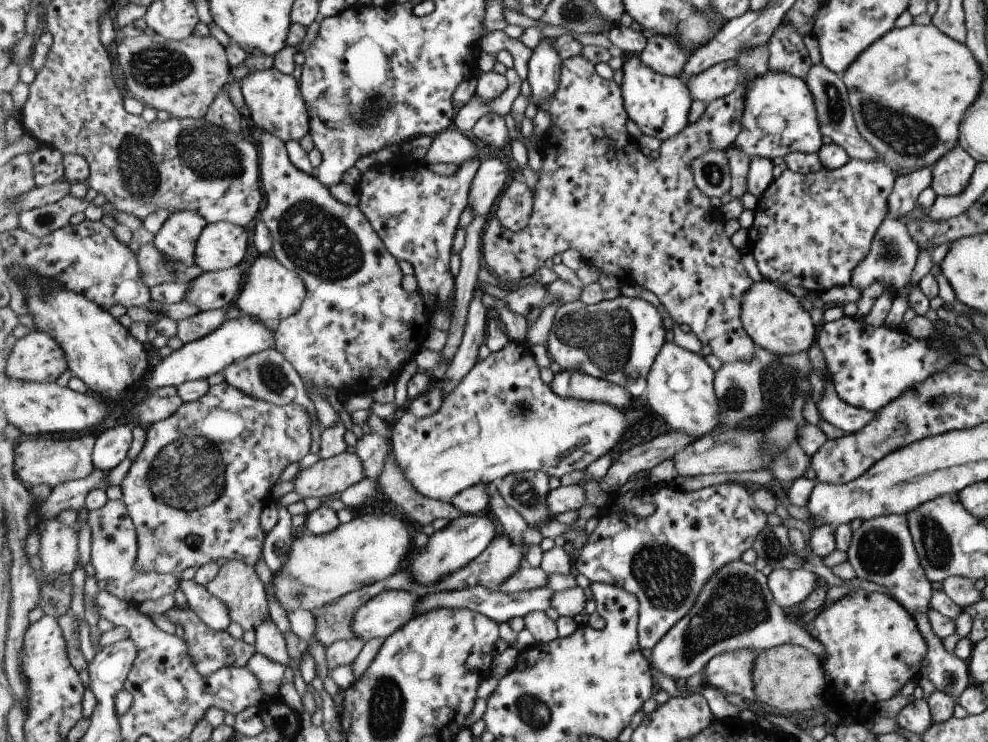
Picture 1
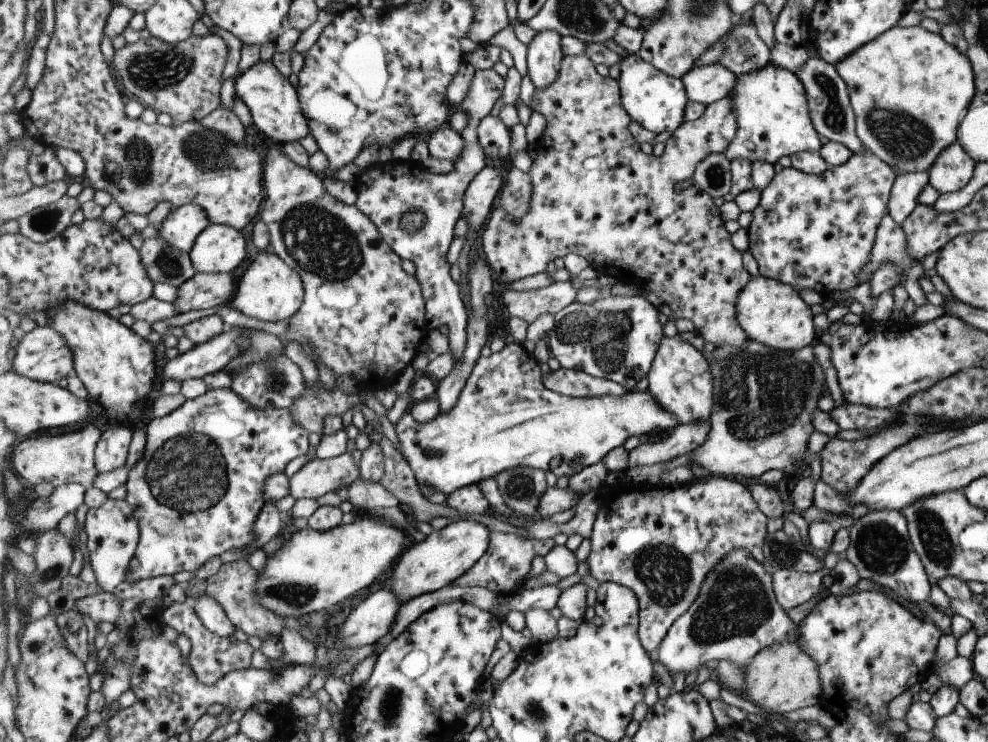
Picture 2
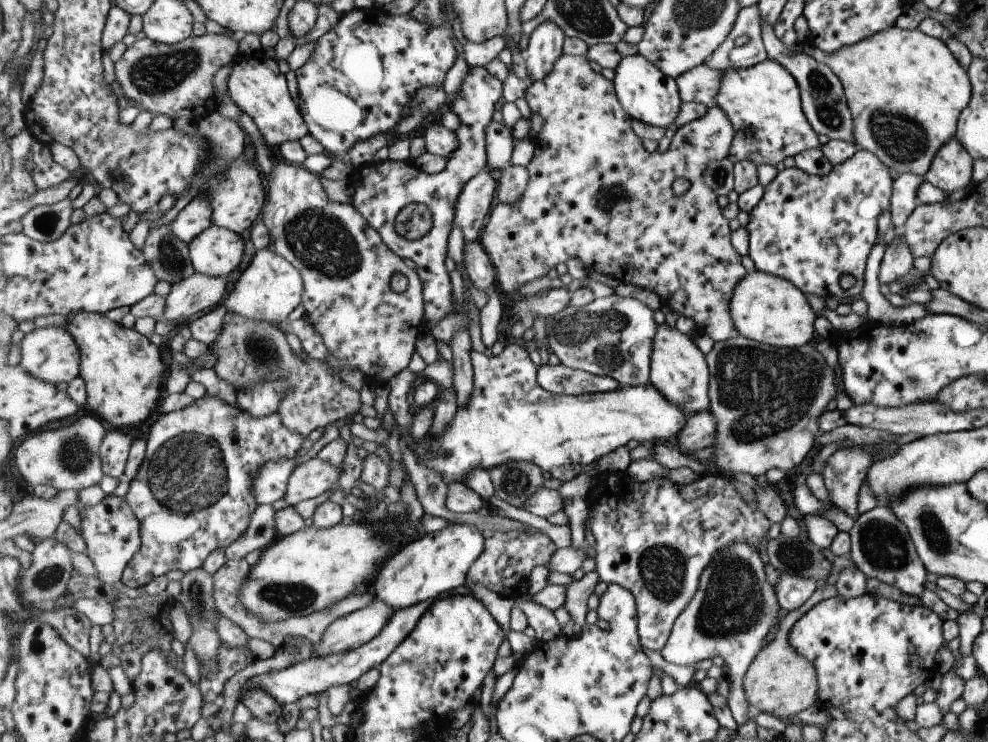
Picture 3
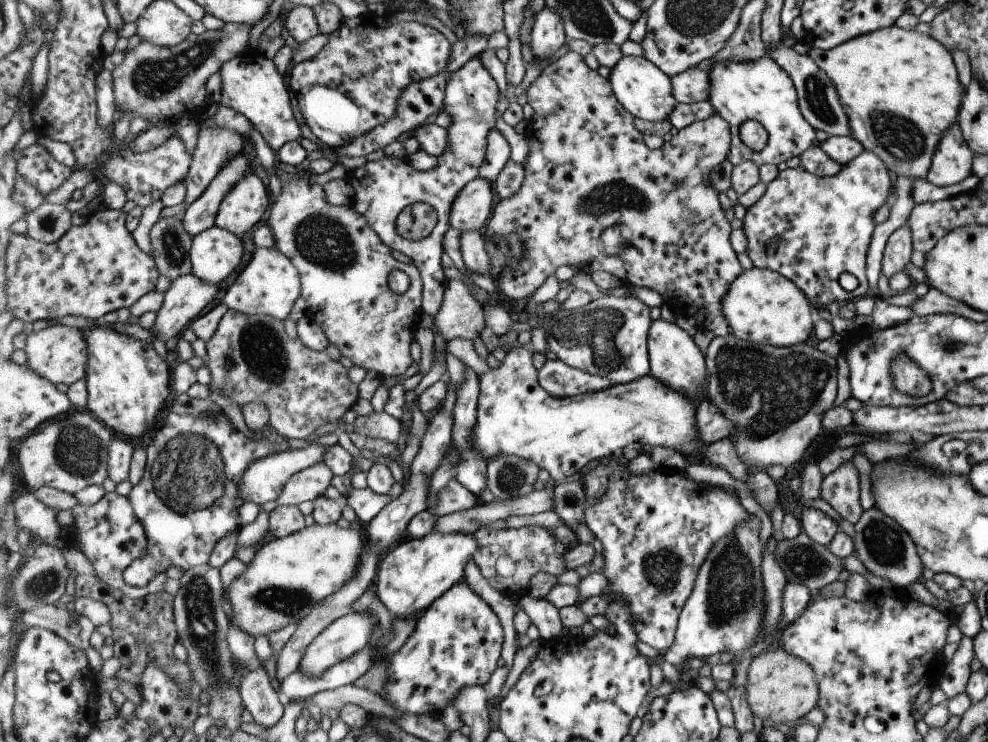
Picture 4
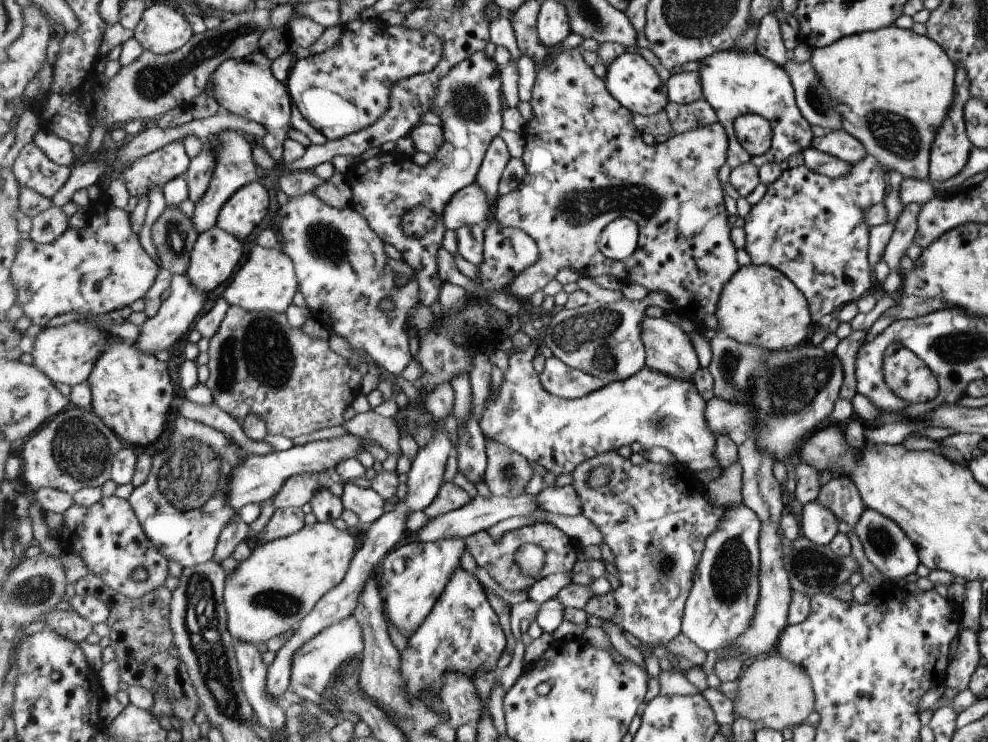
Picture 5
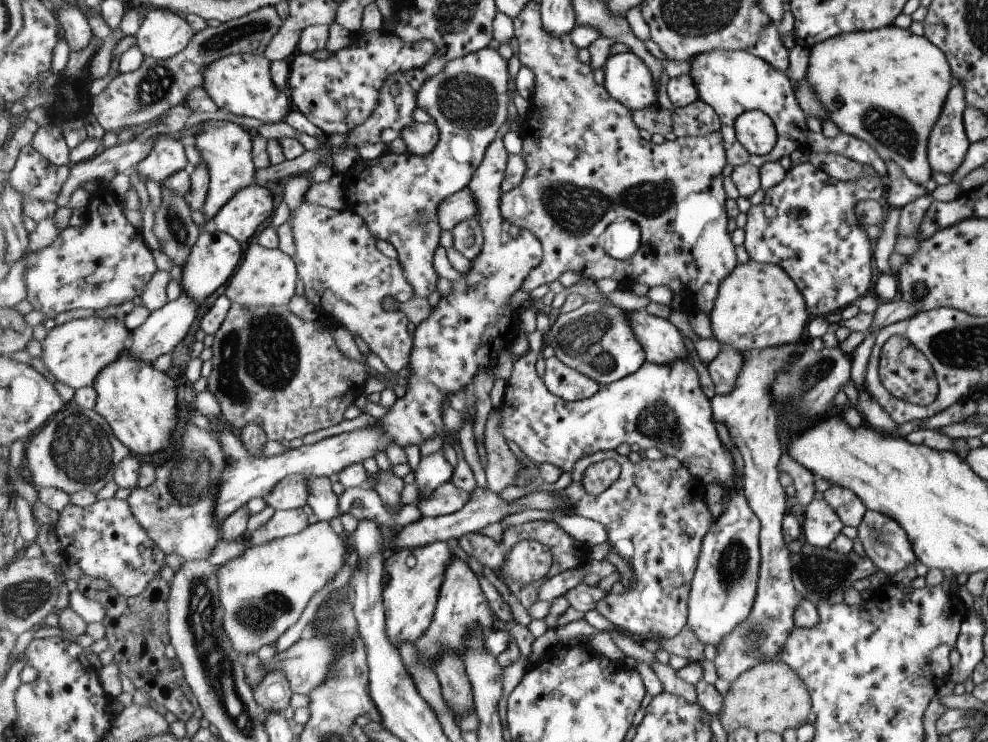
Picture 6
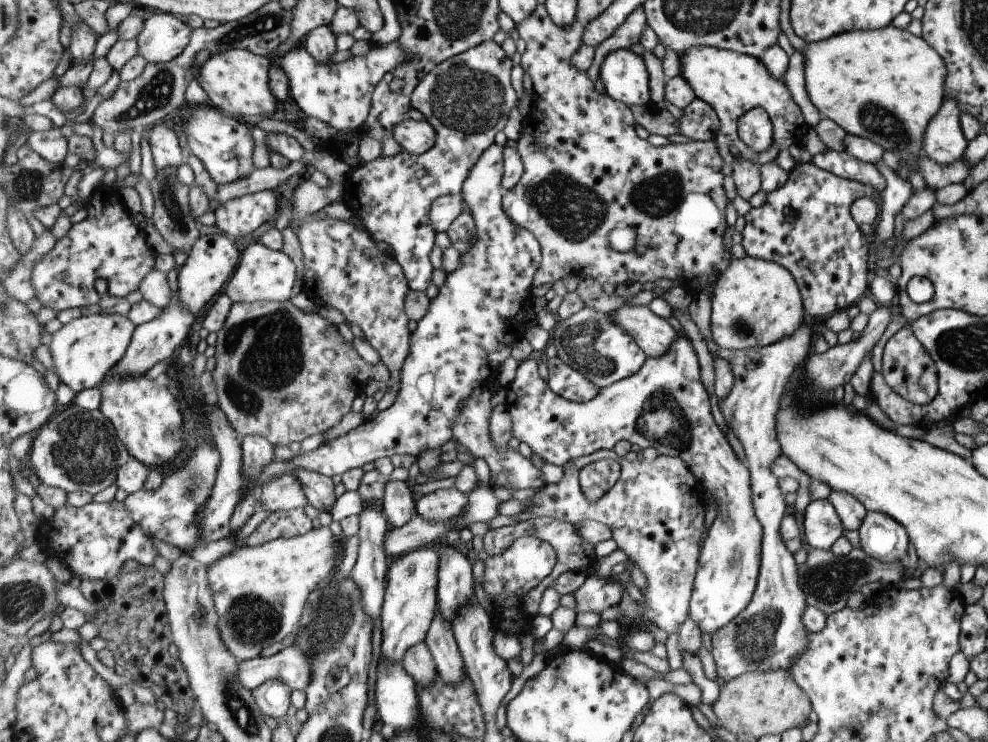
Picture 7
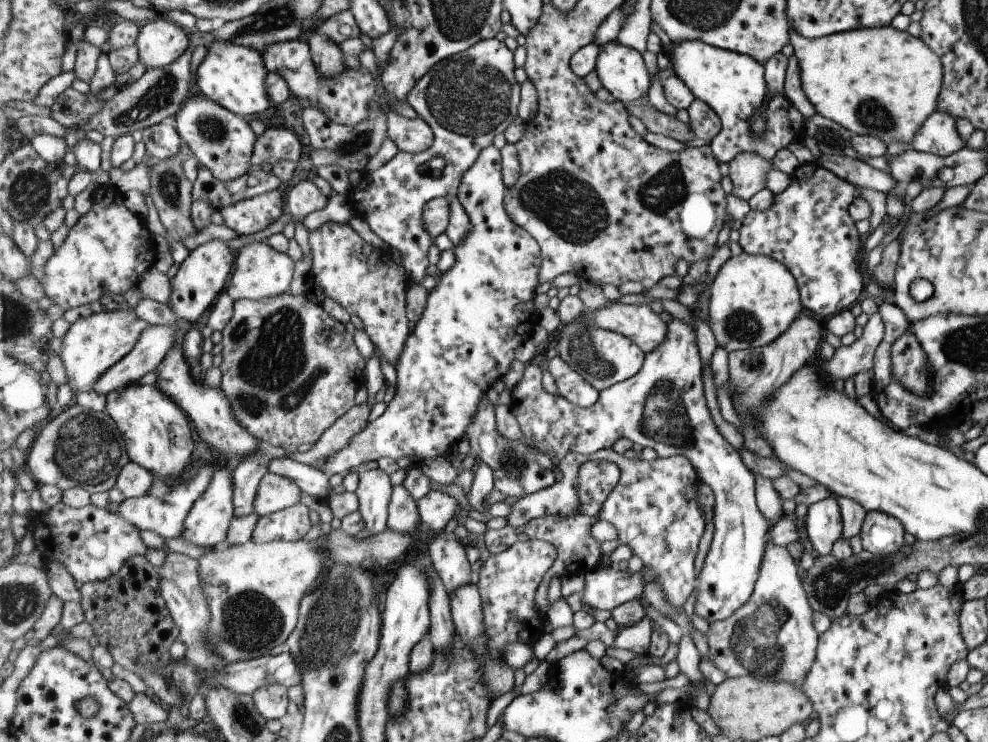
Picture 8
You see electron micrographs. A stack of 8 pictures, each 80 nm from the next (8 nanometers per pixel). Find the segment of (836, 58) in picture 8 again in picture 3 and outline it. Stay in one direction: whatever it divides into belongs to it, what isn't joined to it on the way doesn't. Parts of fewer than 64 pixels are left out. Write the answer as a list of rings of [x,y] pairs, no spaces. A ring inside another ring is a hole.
[[[893,25],[831,54],[823,53],[809,41],[800,45],[800,51],[833,71],[841,83],[852,118],[857,148],[871,152],[894,175],[909,173],[922,177],[937,149],[956,133],[956,120],[970,97],[970,82],[966,70],[959,66],[942,38],[931,37],[916,28],[902,29]]]

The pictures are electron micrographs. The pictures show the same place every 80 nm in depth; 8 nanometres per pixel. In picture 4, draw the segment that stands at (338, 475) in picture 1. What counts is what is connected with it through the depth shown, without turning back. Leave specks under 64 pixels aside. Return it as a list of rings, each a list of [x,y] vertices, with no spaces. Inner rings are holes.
[[[321,462],[312,466],[311,468],[302,470],[297,474],[294,474],[289,482],[285,485],[281,496],[276,500],[279,506],[299,506],[301,502],[314,501],[316,498],[325,494],[325,488],[331,486],[331,480],[333,480],[334,472],[332,468],[325,462]]]

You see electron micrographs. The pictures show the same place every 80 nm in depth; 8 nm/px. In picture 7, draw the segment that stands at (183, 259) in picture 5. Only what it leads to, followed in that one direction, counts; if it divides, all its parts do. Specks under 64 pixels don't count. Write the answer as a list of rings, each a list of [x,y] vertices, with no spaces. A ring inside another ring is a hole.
[[[165,167],[156,173],[151,181],[152,191],[155,195],[156,207],[153,215],[154,225],[165,237],[165,240],[174,248],[174,252],[183,251],[189,254],[192,246],[199,240],[199,224],[190,205],[190,190],[192,187],[182,183],[178,177],[178,169]]]

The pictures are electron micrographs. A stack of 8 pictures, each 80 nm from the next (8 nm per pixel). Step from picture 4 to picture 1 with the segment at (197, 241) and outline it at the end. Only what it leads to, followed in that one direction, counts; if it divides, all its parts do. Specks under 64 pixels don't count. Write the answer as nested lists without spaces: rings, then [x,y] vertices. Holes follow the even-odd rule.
[[[227,221],[209,223],[197,241],[194,262],[206,273],[230,269],[245,260],[247,246],[245,228]]]

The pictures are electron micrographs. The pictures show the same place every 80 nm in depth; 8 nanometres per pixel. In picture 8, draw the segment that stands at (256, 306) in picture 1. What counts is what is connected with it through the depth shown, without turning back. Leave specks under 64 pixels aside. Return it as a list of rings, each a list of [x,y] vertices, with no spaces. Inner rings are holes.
[[[259,241],[245,245],[238,251],[236,269],[226,291],[234,301],[248,299],[258,301],[269,297],[279,297],[280,294],[291,290],[295,274],[296,262],[293,262],[287,254],[275,250],[268,242]]]

